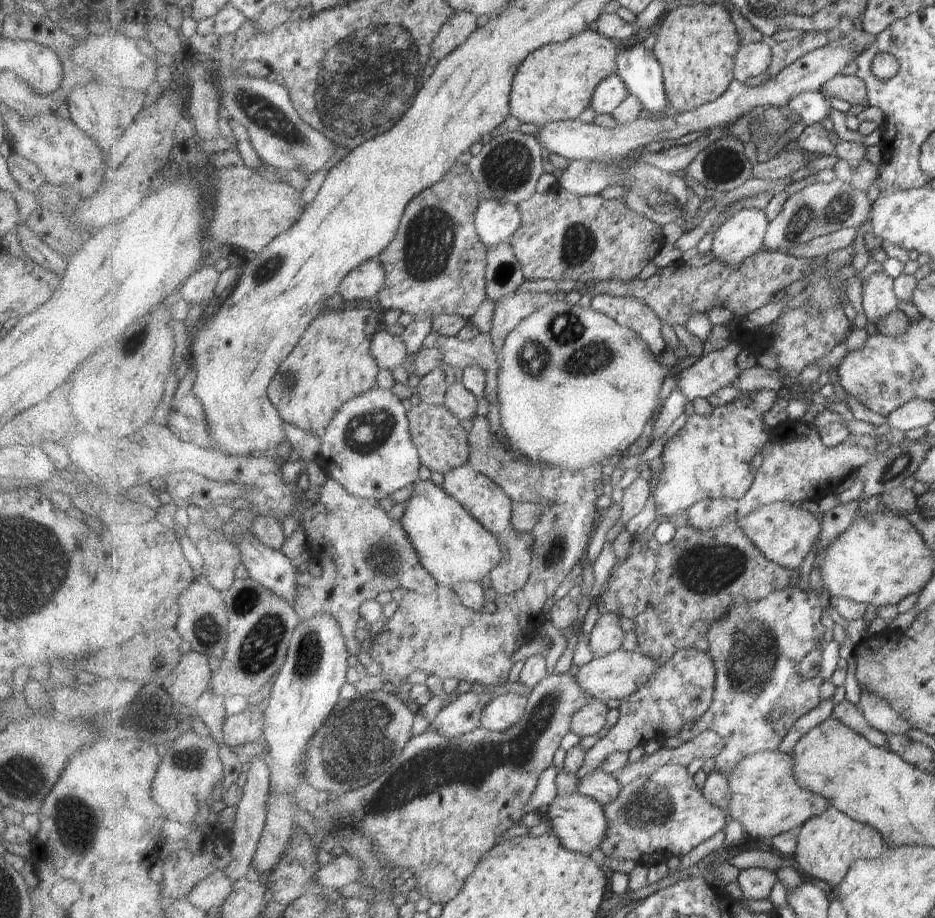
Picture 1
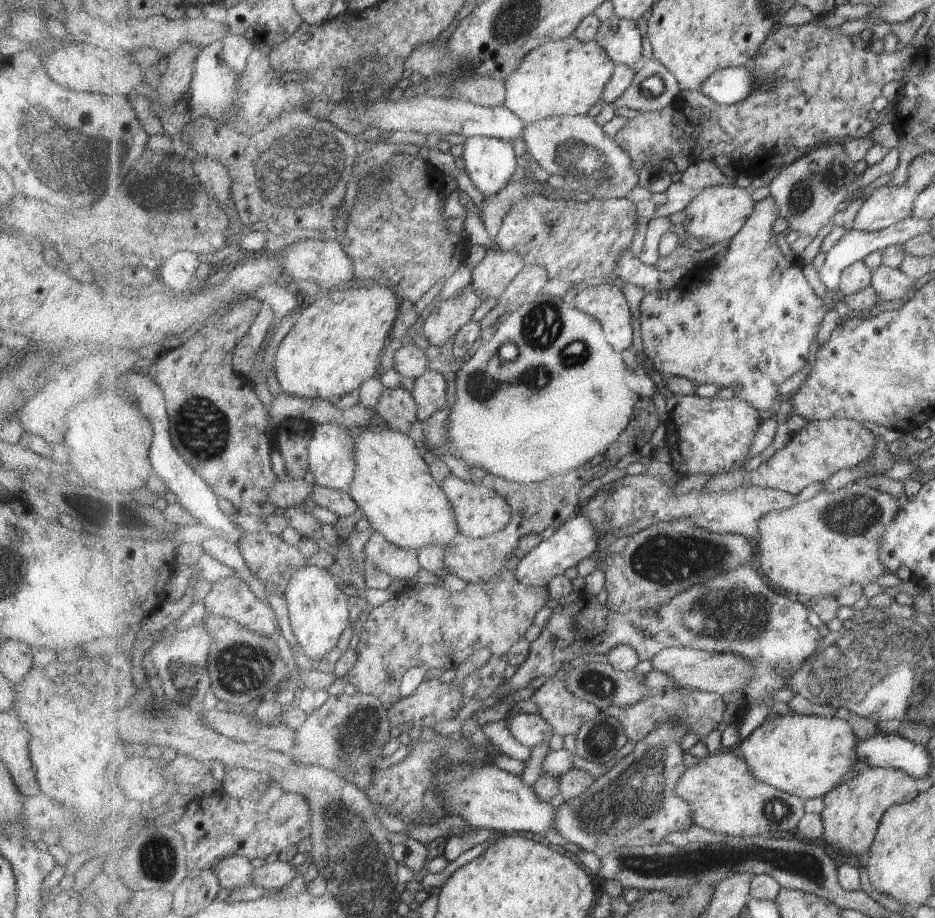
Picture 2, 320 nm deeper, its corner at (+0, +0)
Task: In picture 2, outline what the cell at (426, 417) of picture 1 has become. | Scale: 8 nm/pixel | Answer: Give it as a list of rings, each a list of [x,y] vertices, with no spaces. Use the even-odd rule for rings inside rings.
[[[387,387],[375,412],[392,429],[407,433],[409,426],[418,419],[418,404],[411,392],[404,387]]]

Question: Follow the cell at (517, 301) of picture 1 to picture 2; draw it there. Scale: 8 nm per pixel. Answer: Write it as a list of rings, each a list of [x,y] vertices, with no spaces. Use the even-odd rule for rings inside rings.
[[[494,244],[484,250],[483,260],[472,270],[473,286],[476,291],[486,294],[486,298],[496,298],[518,278],[526,261],[516,252],[505,250]]]

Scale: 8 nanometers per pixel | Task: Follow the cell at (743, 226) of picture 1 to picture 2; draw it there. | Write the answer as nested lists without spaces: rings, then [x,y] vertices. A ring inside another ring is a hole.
[[[723,185],[706,188],[693,198],[684,210],[686,219],[681,223],[688,234],[701,241],[704,246],[716,245],[726,240],[733,240],[745,226],[747,219],[753,214],[755,200],[751,190],[736,185]]]

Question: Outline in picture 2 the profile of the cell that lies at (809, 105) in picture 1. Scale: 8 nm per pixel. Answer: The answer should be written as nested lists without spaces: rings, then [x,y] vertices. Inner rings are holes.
[[[744,65],[737,68],[727,67],[711,75],[699,92],[715,103],[734,105],[743,102],[754,93],[756,80],[756,75],[747,70]]]

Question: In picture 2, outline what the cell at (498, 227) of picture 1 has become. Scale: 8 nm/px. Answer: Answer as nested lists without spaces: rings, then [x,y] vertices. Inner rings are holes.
[[[474,136],[463,143],[465,170],[485,199],[509,186],[522,160],[517,158],[510,142],[495,137]]]

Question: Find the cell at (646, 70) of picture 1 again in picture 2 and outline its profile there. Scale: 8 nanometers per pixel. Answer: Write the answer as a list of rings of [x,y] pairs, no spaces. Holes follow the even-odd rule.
[[[619,18],[602,21],[594,38],[618,65],[630,66],[637,71],[643,59],[643,38],[635,21]]]

